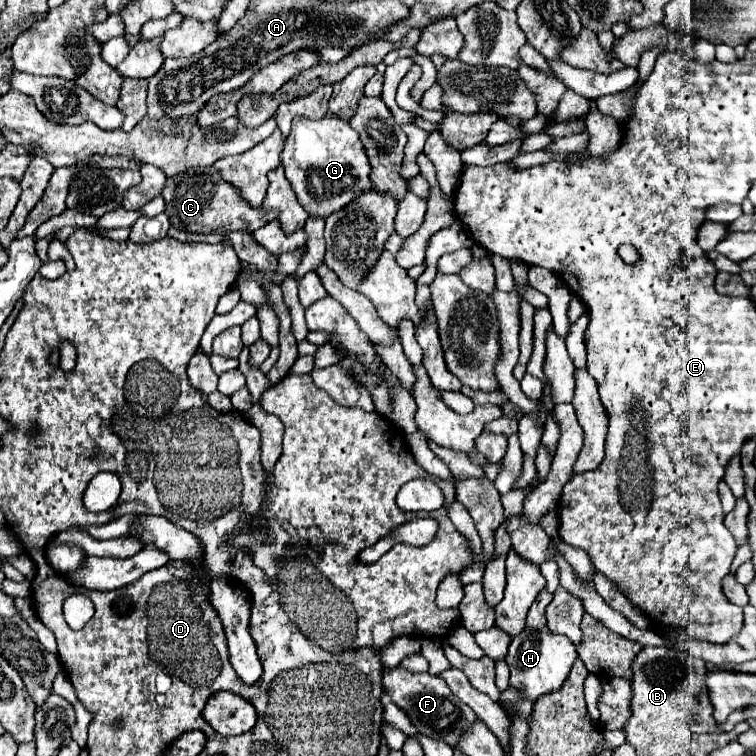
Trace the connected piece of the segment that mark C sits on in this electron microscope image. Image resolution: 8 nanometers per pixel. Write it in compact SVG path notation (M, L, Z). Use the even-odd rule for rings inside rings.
M192 167L184 173L166 179L166 187L162 189L162 197L166 201L166 215L172 225L178 229L186 229L190 233L230 233L230 231L254 232L278 217L276 209L264 209L248 205L240 191L226 183L222 175L214 167Z

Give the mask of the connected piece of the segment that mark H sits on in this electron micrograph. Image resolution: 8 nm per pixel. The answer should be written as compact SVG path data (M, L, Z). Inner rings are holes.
M546 627L542 631L524 629L520 635L516 635L510 641L510 647L508 647L508 655L506 655L506 663L510 667L508 685L512 689L522 691L524 699L534 703L542 695L548 695L552 691L558 691L558 687L562 687L576 657L578 657L576 647L564 635L554 635Z

